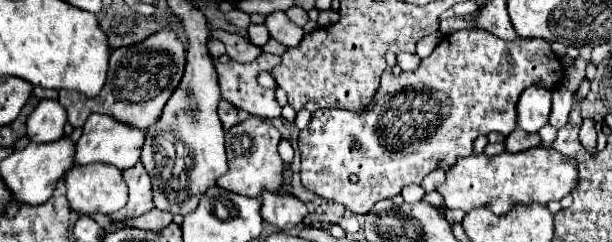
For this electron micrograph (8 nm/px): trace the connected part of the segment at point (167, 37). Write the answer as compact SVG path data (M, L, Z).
M165 28L135 46L117 48L111 52L109 76L99 96L89 100L79 92L61 90L59 102L67 110L67 122L73 128L81 128L89 114L99 112L99 114L109 114L119 122L127 122L133 128L147 130L161 116L165 102L169 100L171 92L177 88L181 80L183 68L185 68L185 46L181 40L177 40L177 34L173 30Z

